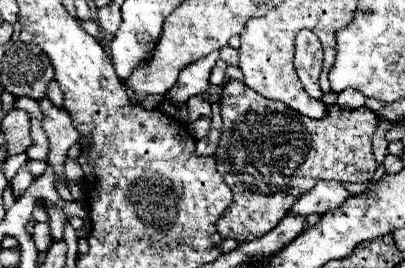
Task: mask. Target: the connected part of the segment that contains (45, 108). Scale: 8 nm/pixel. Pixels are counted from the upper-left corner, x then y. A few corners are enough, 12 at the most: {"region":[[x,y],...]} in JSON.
{"region":[[38,100],[42,128],[50,140],[48,162],[64,180],[64,160],[78,142],[66,108]]}

